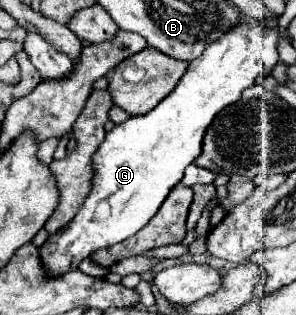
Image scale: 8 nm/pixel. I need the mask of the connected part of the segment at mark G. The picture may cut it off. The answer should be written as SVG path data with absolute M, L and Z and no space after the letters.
M242 17L242 23L224 33L218 41L208 45L204 53L188 63L188 69L176 89L156 105L146 115L136 115L130 117L128 121L116 125L110 133L106 133L106 139L98 147L98 151L92 157L92 189L86 195L82 209L76 213L76 217L60 231L50 235L46 243L40 247L40 261L44 265L44 273L50 277L60 277L68 271L78 269L80 261L90 257L94 251L112 247L116 243L122 243L124 239L136 235L160 209L168 193L172 191L174 185L180 183L184 177L184 169L194 163L194 159L200 155L202 147L202 137L206 133L206 127L212 123L212 119L228 105L236 103L242 95L244 89L256 83L258 75L262 71L272 71L274 65L278 63L278 31L276 29L266 29L260 21L252 17Z

